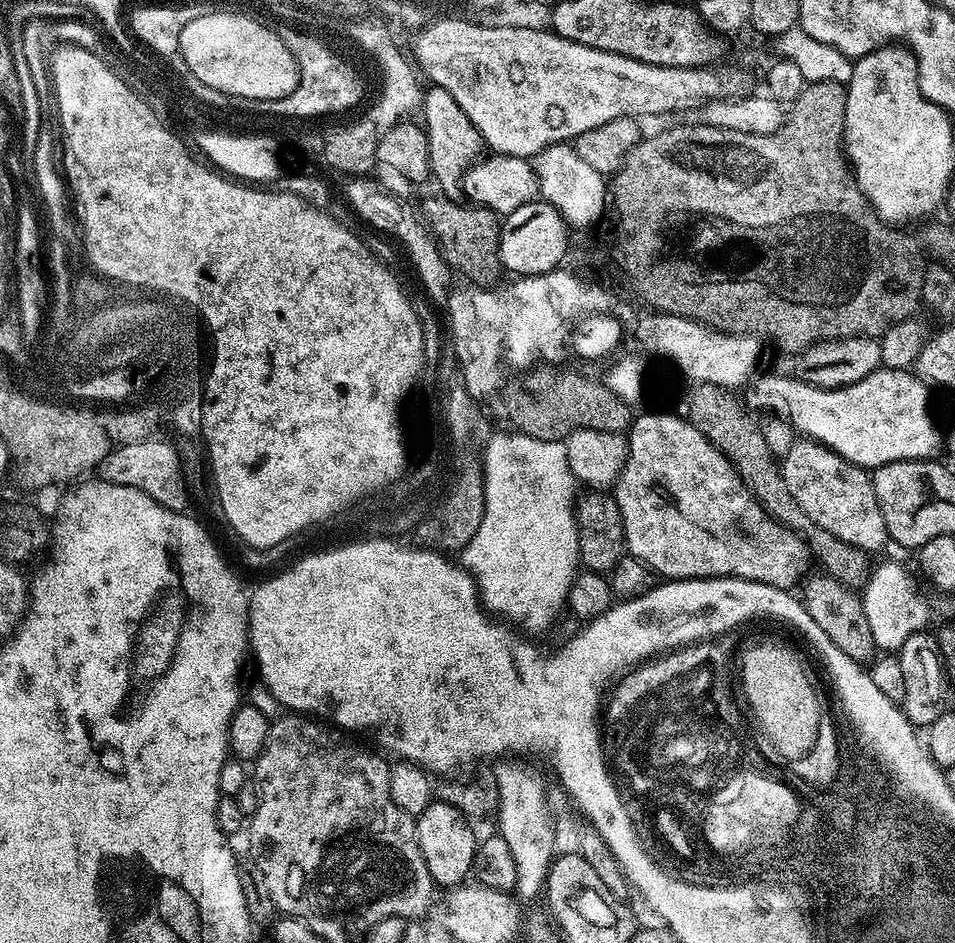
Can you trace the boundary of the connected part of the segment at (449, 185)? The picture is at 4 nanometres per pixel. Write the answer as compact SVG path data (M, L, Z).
M435 86L429 87L423 93L422 103L419 106L419 115L424 115L422 119L422 127L426 138L428 139L428 161L432 167L432 180L440 183L439 191L449 198L456 198L461 195L462 185L464 183L464 173L468 171L468 167L475 164L481 155L482 141L478 130L474 126L474 122L470 122L470 118L466 118L466 110L462 110L462 106L458 106L458 102L454 102L454 98L446 90Z

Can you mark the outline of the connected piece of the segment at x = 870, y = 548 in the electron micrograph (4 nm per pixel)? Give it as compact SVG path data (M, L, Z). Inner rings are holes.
M798 438L790 454L782 460L782 471L790 494L794 494L802 510L806 510L822 530L830 530L834 538L842 538L842 542L850 542L850 546L869 554L875 554L883 544L889 543L869 469L850 463L816 440Z

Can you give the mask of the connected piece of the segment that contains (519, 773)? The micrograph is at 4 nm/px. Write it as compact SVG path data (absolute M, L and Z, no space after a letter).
M510 764L495 769L498 782L498 810L494 817L500 823L498 835L506 838L510 854L514 854L516 887L514 899L517 905L532 904L542 896L544 879L548 876L556 849L557 825L548 817L548 804L544 801L544 784L538 777Z

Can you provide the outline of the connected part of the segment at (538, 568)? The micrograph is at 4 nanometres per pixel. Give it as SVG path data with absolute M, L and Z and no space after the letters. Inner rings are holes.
M507 430L508 432L496 432L488 440L484 448L484 464L482 463L482 475L484 477L484 513L482 514L482 526L478 526L478 534L470 538L470 542L462 549L463 567L472 573L473 580L482 597L482 603L489 613L497 617L509 616L520 624L529 624L532 628L544 628L556 615L559 614L568 602L568 591L572 580L576 577L580 564L580 547L578 546L578 530L576 529L576 509L574 507L578 499L578 482L570 470L570 462L566 458L566 446L558 440L539 440L523 436L521 432Z

